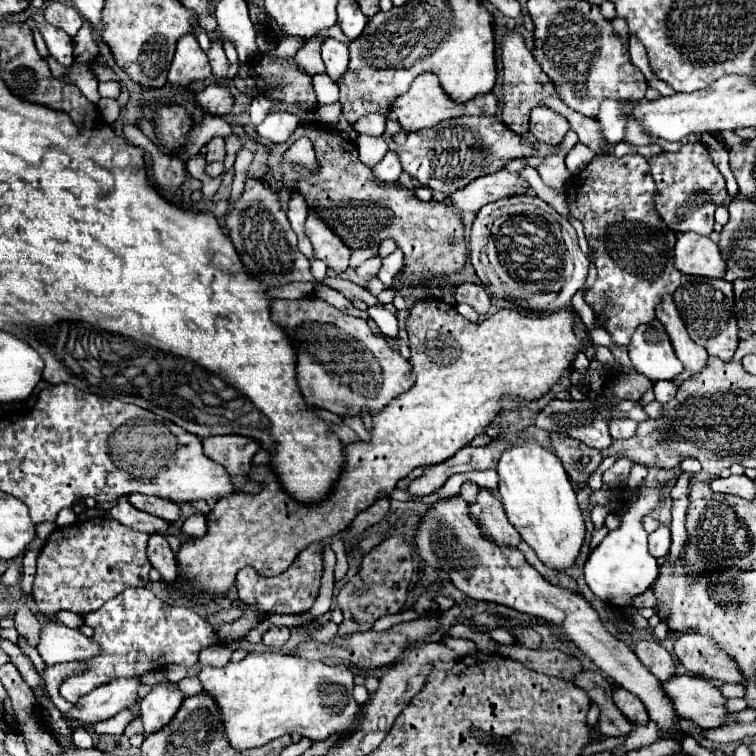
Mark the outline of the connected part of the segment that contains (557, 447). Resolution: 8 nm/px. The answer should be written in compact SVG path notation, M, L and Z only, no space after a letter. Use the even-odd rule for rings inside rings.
M550 433L550 449L560 457L560 461L564 461L564 469L570 475L570 479L578 485L586 485L588 477L600 467L602 463L602 455L598 449L590 449L588 445L584 445L578 439L568 437L566 433ZM588 455L592 461L584 471L578 471L574 465L580 457Z

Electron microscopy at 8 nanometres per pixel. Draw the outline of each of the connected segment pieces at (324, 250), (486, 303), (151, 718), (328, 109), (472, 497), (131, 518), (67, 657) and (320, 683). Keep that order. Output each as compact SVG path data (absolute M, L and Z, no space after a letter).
M308 213L306 217L306 235L314 245L314 257L326 261L330 269L334 269L338 275L348 269L350 261L350 249L344 245L344 241L318 217L318 213Z
M462 283L456 287L456 303L468 303L470 307L484 315L490 309L490 295L484 291L482 285Z
M158 683L140 701L140 717L144 723L144 735L154 733L162 725L170 723L176 709L182 705L184 693L172 683Z
M332 103L332 105L322 105L318 107L318 121L324 123L324 125L336 125L338 123L338 115L342 113L342 107L338 103Z
M464 481L462 489L460 489L460 497L466 499L466 503L474 503L476 501L476 495L478 495L478 485L474 481Z
M128 497L118 499L118 503L108 509L106 517L116 519L126 527L138 529L138 531L144 531L144 533L154 533L154 531L166 531L168 529L168 523L164 519L158 519L156 515L138 511L134 505L130 505Z
M44 621L38 653L46 665L56 665L64 661L86 661L90 657L100 655L102 649L96 641L90 641L78 629Z
M266 651L248 653L246 659L224 667L202 667L198 679L202 689L216 701L226 737L236 751L262 747L290 733L322 741L330 733L352 725L358 711L350 695L354 689L354 675L348 665L328 667L322 661Z

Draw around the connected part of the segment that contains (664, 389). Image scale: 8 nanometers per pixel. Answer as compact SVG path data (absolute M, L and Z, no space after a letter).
M657 381L654 383L655 399L660 403L668 403L676 395L676 385L672 381Z

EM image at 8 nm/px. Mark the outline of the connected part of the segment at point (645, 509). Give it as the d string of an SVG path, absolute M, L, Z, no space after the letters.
M642 487L638 491L638 501L630 505L630 511L622 517L624 523L616 531L610 531L604 537L604 541L590 553L584 565L586 585L592 589L596 597L606 601L608 605L628 607L636 595L650 589L658 579L660 567L658 561L648 553L648 543L646 543L648 535L642 529L642 517L659 508L661 491L660 487Z

